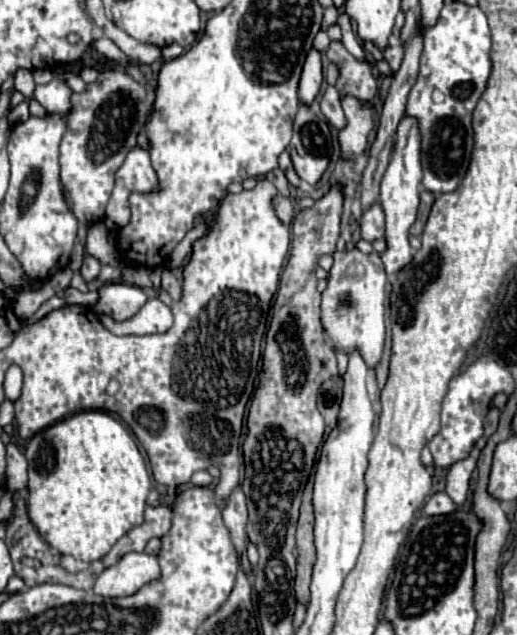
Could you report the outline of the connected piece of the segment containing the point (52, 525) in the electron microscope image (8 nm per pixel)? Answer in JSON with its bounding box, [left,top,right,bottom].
[28,410,150,562]

